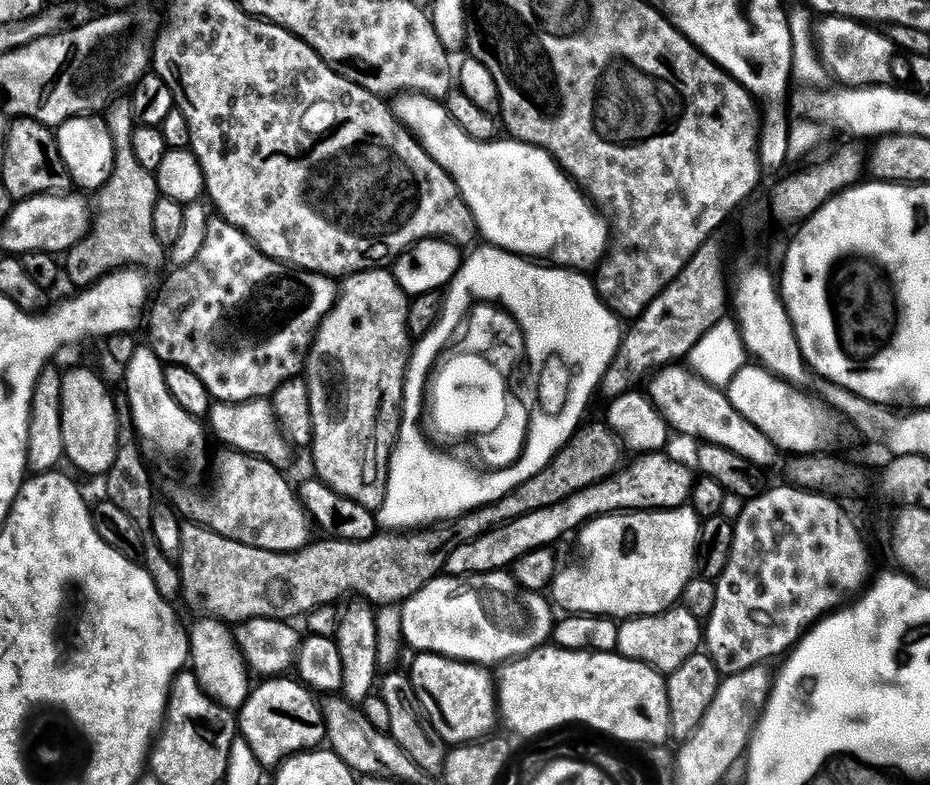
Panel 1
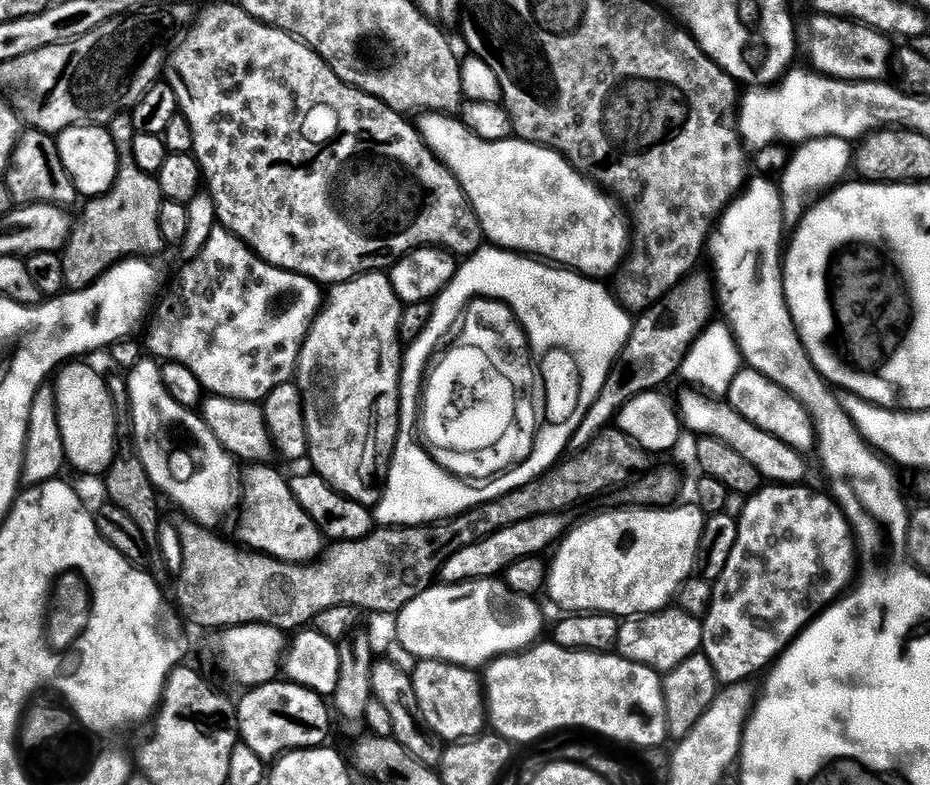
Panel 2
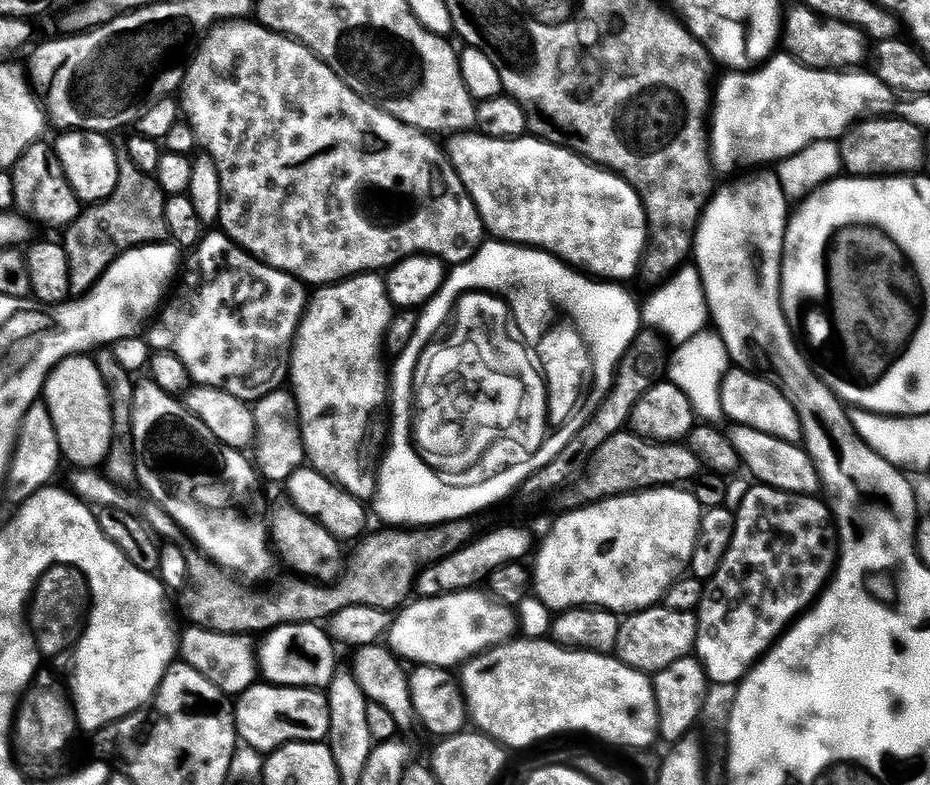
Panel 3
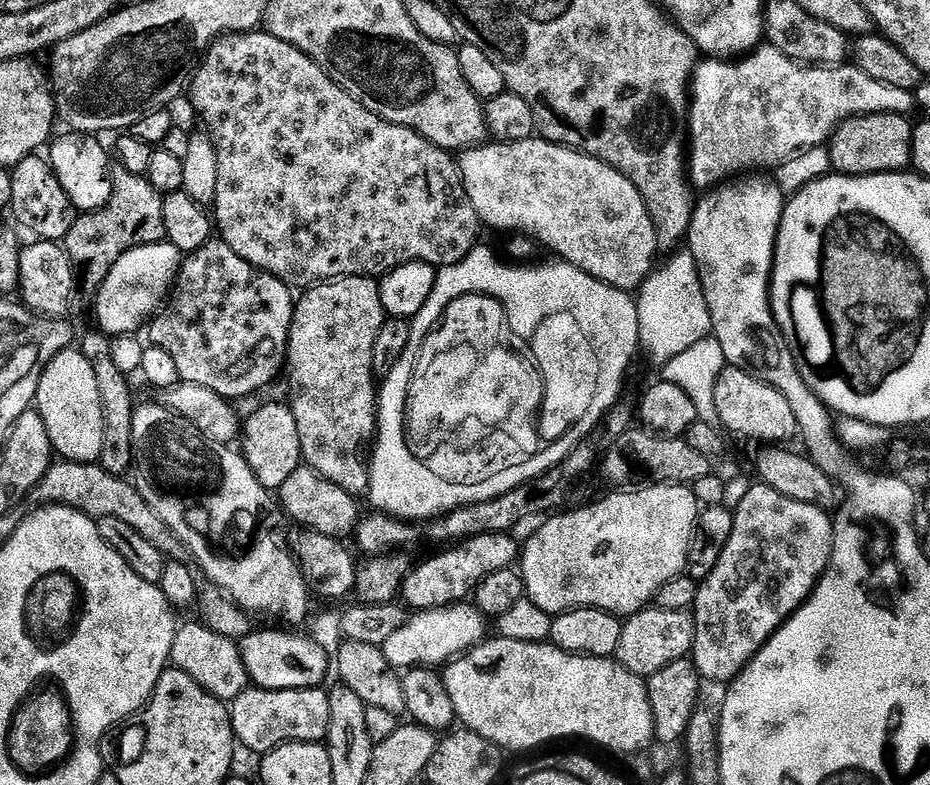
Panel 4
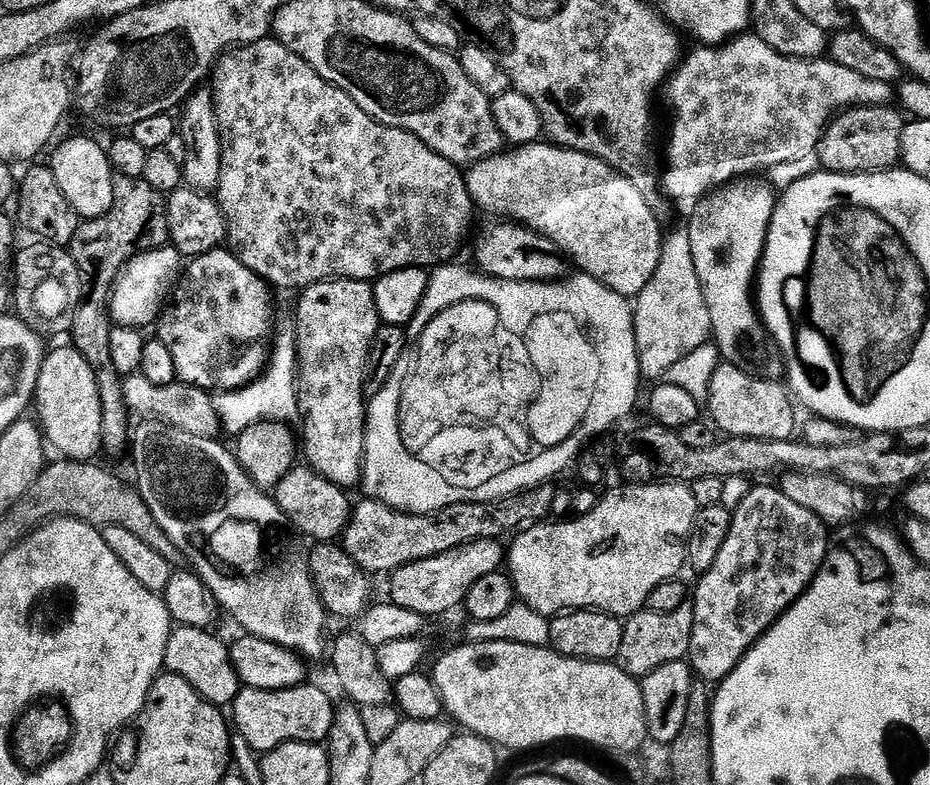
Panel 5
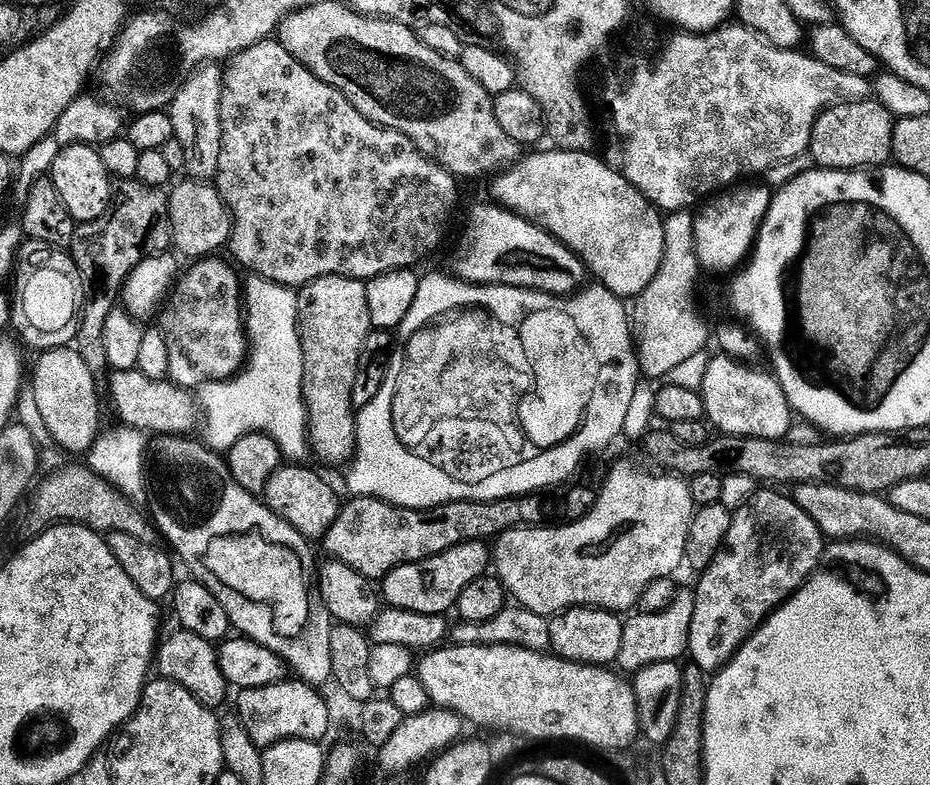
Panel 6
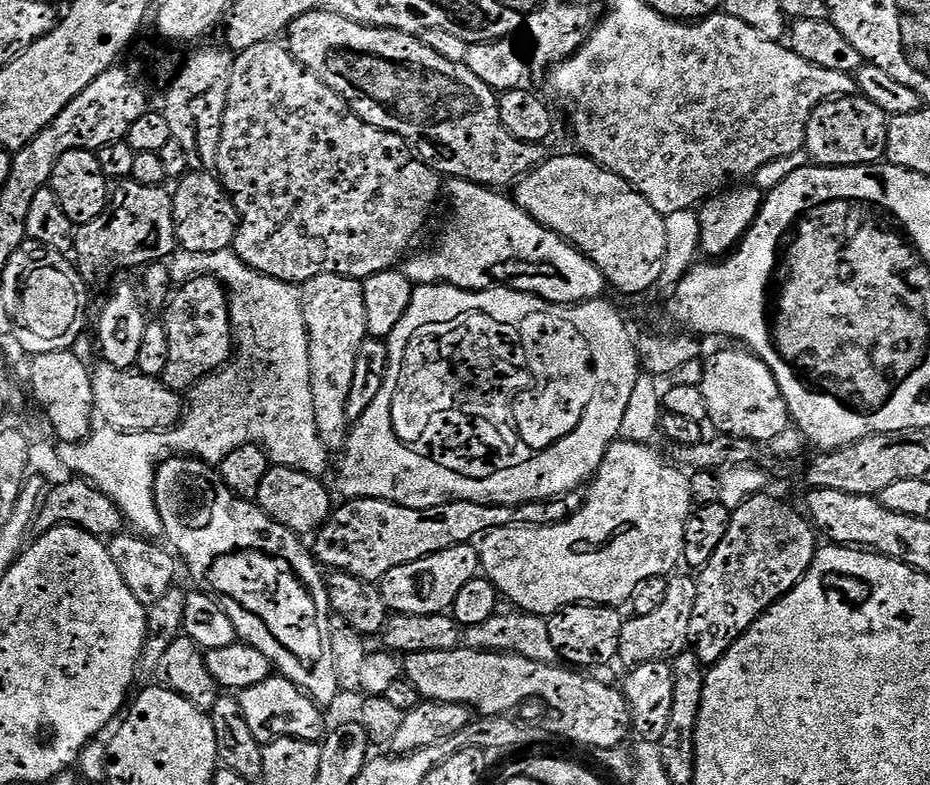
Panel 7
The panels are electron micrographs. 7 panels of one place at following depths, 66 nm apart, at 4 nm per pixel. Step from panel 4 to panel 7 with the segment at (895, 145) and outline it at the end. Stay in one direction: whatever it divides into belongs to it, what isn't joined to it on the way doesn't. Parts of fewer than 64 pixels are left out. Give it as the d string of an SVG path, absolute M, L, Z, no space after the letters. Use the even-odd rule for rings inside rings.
M842 96L834 100L826 100L810 114L810 122L806 126L803 151L807 152L808 159L813 165L825 168L857 168L863 164L878 164L885 159L888 147L888 113L870 102L865 96Z

